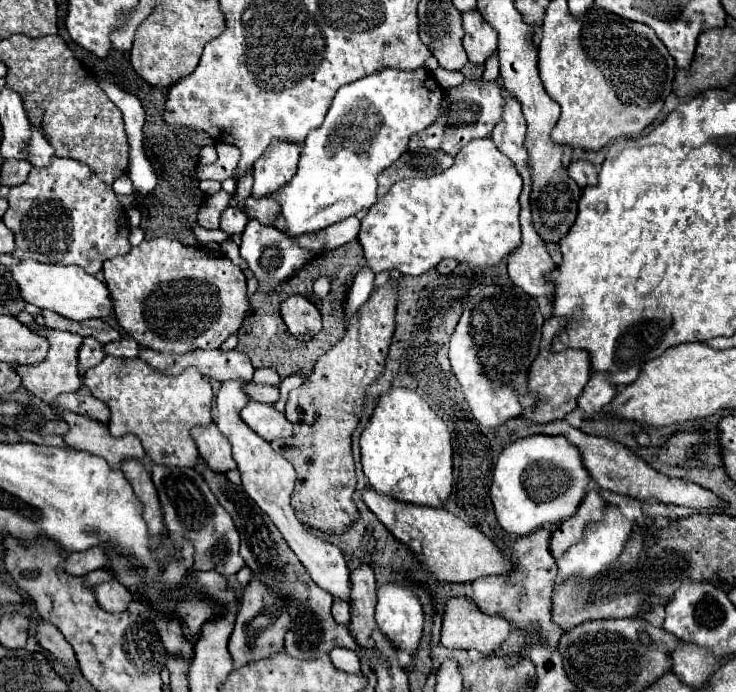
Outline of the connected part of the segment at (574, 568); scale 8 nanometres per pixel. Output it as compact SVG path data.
M608 505L606 517L600 523L594 523L590 529L586 529L584 539L578 545L570 547L566 551L566 555L562 555L556 561L556 565L558 565L558 579L556 579L556 583L564 583L570 577L580 577L580 581L590 581L592 577L602 573L622 553L624 543L628 541L630 533L632 533L632 523L624 519L622 511L616 505Z

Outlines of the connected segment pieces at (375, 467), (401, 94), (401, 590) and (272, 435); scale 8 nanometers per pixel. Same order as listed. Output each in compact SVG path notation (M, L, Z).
M392 387L378 399L372 419L360 435L362 467L368 485L402 503L444 507L452 491L452 443L448 425L410 389Z
M424 67L414 71L380 69L338 89L326 119L304 141L296 175L274 195L286 217L286 233L300 237L340 223L376 203L376 177L408 151L412 135L430 127L444 99L434 75Z
M380 585L376 621L380 631L396 645L398 651L416 655L422 639L424 613L420 601L406 587Z
M250 401L242 409L240 415L246 421L246 425L250 429L254 429L266 441L274 441L274 439L290 437L292 435L292 423L286 419L284 413L280 413L272 405Z

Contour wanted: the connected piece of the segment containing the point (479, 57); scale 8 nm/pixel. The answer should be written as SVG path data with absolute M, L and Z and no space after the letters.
M478 11L464 13L464 49L468 53L468 61L474 65L484 65L488 57L492 57L498 49L498 35L490 25L486 25L484 17Z

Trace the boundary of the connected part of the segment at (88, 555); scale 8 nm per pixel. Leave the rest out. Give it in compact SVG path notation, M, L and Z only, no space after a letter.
M90 547L88 551L82 551L82 553L70 553L64 569L72 575L88 575L90 571L102 569L104 565L108 565L108 557L106 557L104 549Z

